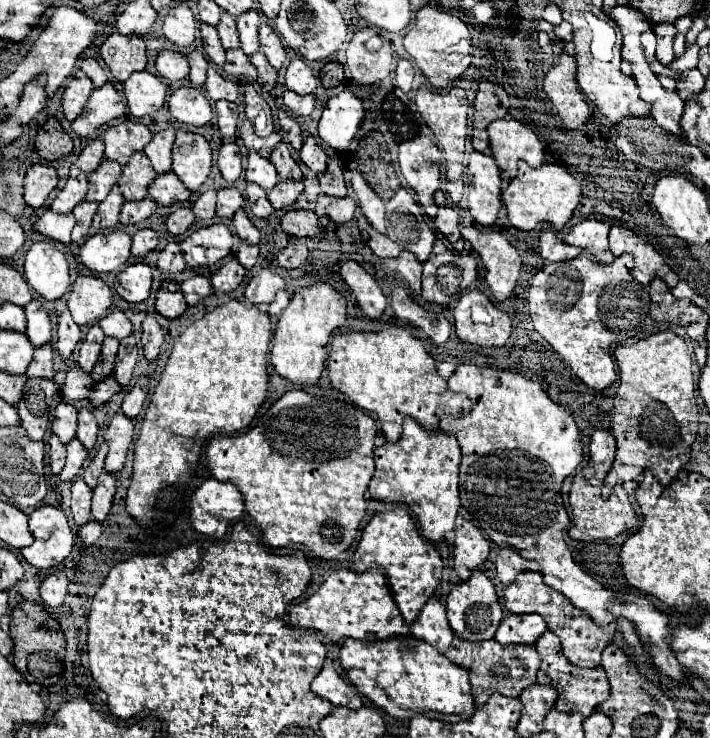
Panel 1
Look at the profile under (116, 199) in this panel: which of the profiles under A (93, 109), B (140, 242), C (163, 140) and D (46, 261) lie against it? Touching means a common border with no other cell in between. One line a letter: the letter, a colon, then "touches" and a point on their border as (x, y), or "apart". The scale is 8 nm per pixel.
A: apart
B: apart
C: apart
D: apart

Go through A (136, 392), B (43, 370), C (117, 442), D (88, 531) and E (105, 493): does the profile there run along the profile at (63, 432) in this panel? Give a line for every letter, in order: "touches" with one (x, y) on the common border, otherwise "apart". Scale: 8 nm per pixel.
A: apart
B: apart
C: apart
D: apart
E: apart

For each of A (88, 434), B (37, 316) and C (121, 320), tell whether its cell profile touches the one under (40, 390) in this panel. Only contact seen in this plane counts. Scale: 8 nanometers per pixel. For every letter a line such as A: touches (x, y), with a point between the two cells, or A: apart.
A: apart
B: apart
C: apart

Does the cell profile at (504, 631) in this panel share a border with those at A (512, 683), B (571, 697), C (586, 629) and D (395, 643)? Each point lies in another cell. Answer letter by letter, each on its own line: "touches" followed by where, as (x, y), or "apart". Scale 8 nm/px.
A: touches (512, 643)
B: touches (540, 636)
C: touches (531, 613)
D: apart

